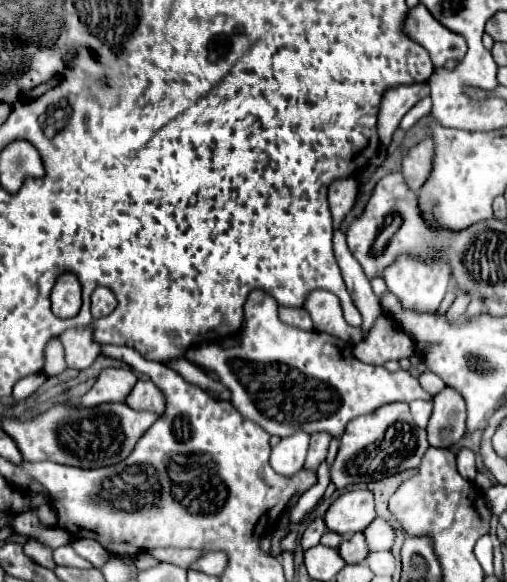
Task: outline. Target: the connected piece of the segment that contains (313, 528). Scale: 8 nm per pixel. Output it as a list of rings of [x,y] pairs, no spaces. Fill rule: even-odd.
[[[315,518],[315,520],[307,526],[307,530],[305,530],[303,538],[301,538],[301,546],[303,546],[303,550],[309,550],[309,548],[317,546],[319,540],[321,540],[321,536],[323,536],[325,532],[327,532],[325,520],[323,520],[323,518]]]

